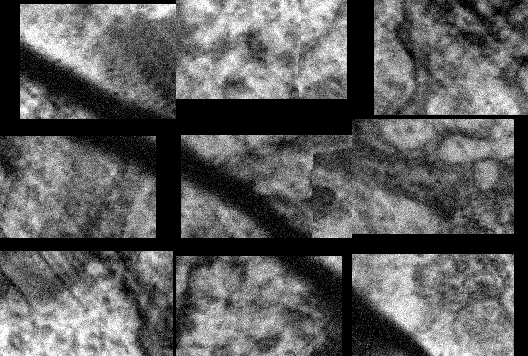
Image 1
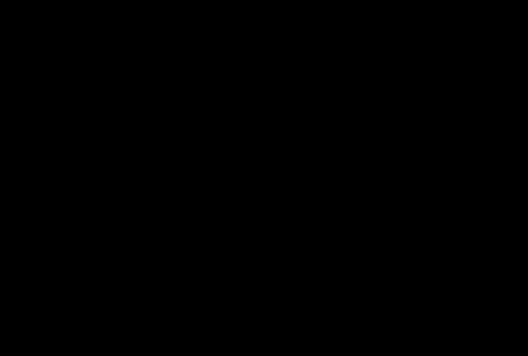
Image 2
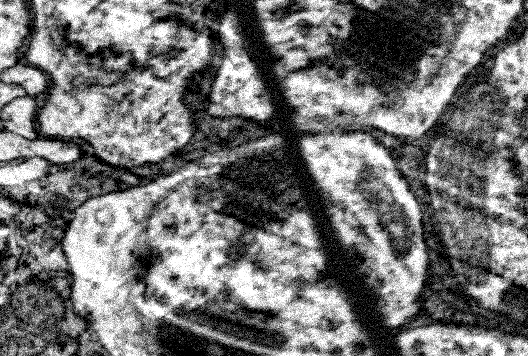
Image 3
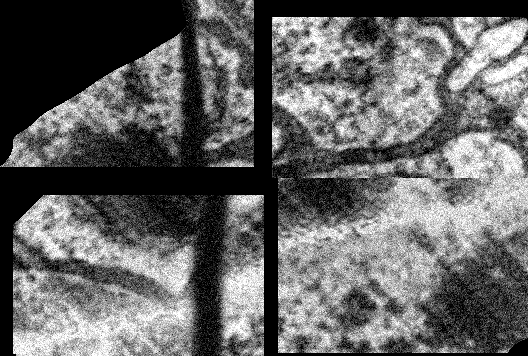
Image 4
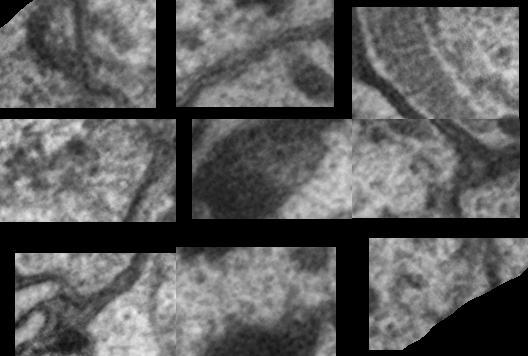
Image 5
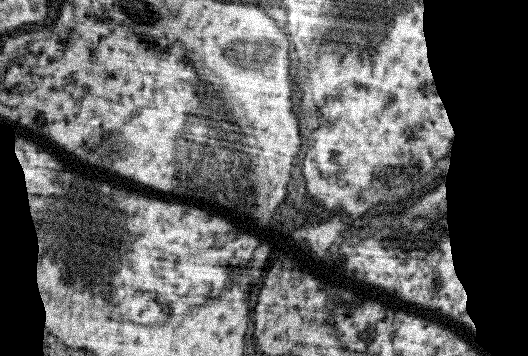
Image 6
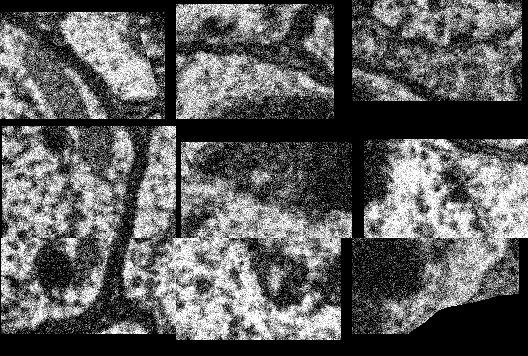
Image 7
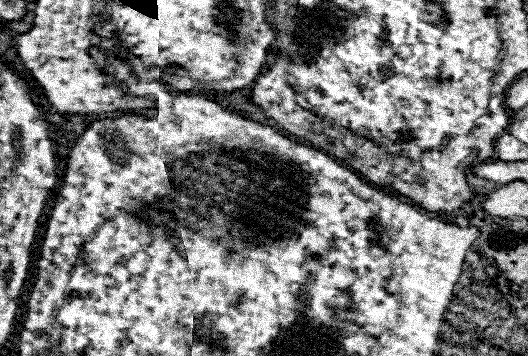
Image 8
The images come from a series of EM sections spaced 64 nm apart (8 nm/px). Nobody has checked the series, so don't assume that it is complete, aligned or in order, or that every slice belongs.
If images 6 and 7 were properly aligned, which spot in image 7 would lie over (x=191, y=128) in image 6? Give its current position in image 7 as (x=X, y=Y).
(x=255, y=184)

